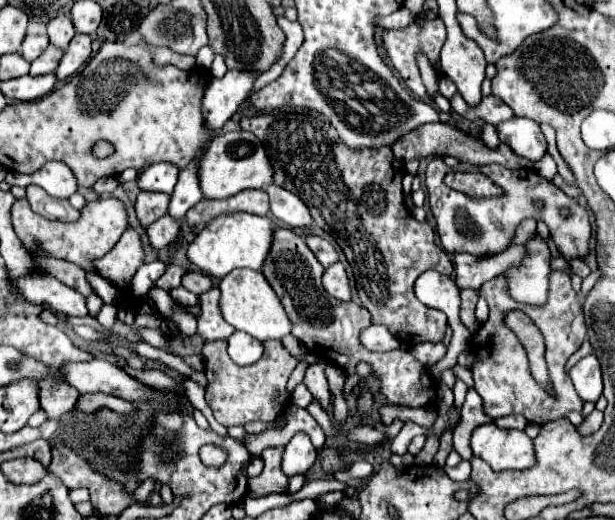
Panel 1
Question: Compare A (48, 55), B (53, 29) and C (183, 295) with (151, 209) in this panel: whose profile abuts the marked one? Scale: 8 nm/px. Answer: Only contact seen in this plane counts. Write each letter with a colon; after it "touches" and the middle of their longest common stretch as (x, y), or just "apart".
A: apart
B: apart
C: apart

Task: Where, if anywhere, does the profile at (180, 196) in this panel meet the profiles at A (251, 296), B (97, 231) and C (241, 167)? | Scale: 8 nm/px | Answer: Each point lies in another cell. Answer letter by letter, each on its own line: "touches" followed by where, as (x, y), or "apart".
A: apart
B: apart
C: touches (197, 179)

